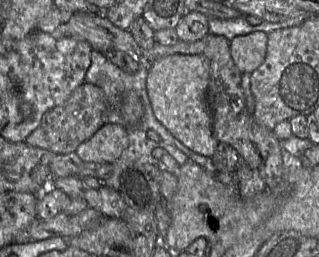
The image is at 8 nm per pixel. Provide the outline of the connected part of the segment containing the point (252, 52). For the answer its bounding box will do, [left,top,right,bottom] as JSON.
[230,31,268,74]

